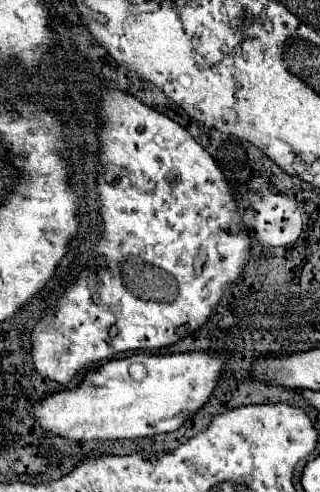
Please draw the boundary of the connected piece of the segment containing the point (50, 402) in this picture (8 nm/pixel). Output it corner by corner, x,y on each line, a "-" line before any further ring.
206,352
132,354
92,370
72,390
58,390
30,408
34,422
50,434
88,440
126,440
178,430
212,396
224,360

